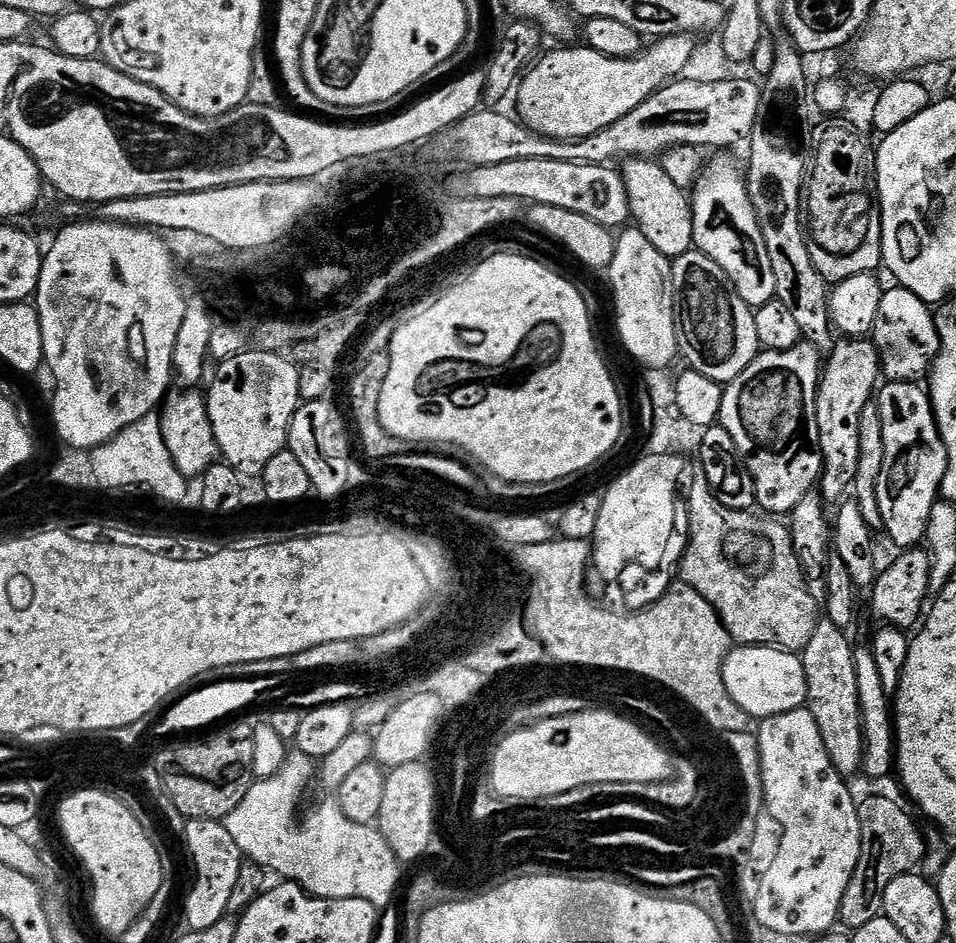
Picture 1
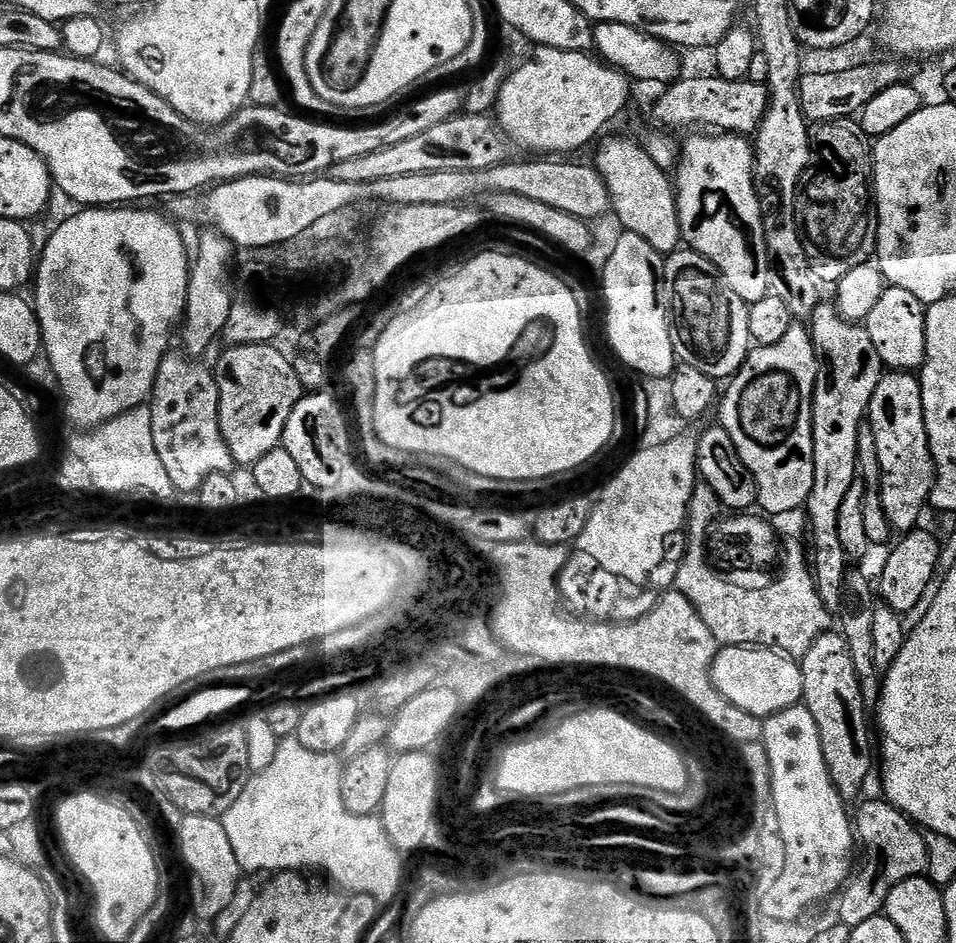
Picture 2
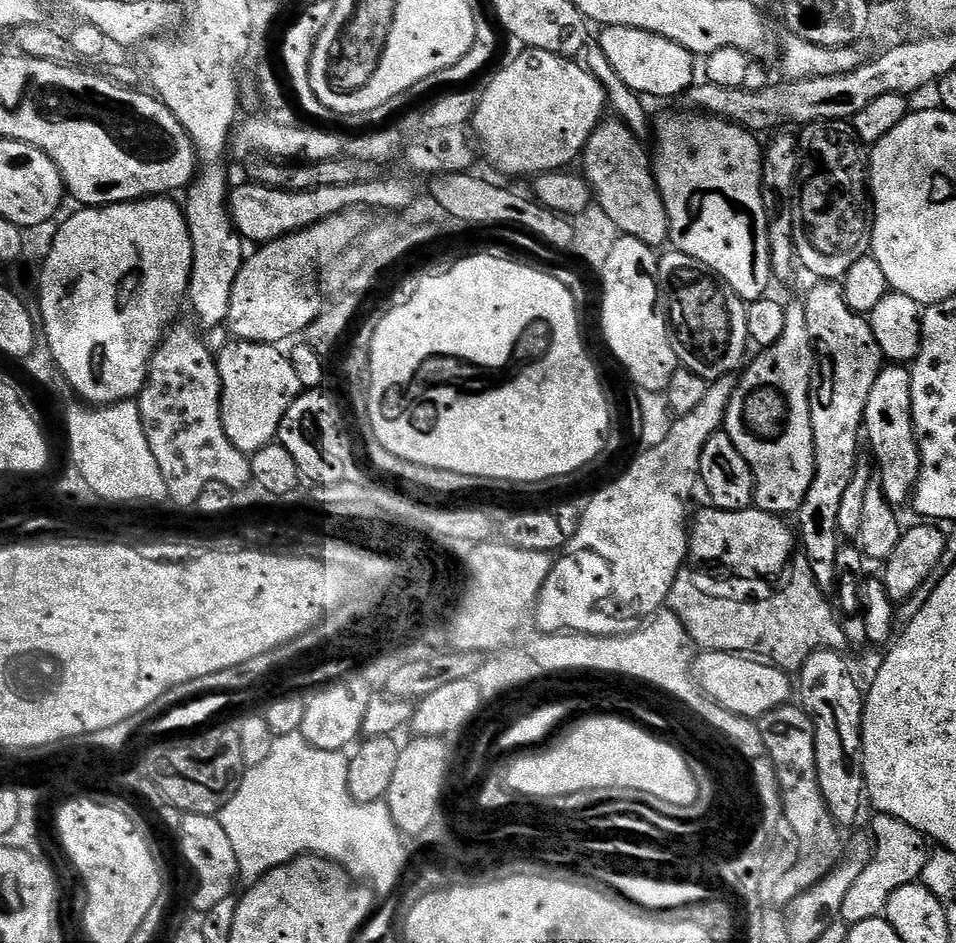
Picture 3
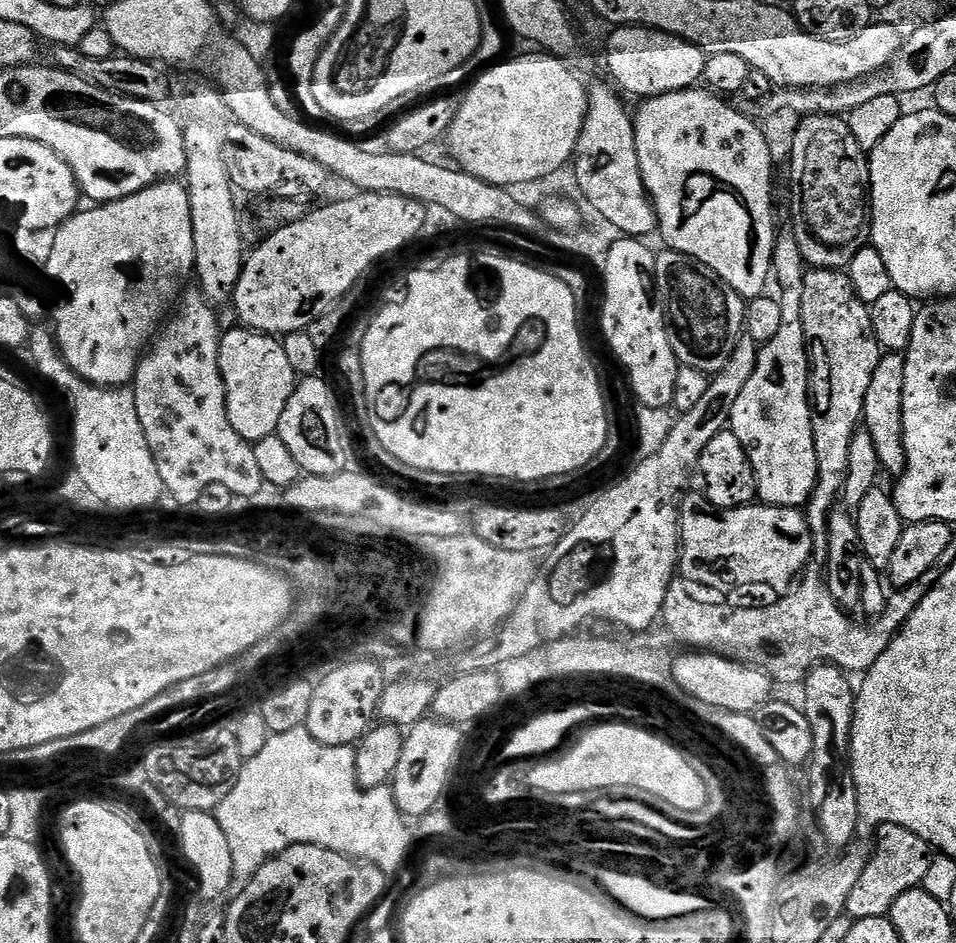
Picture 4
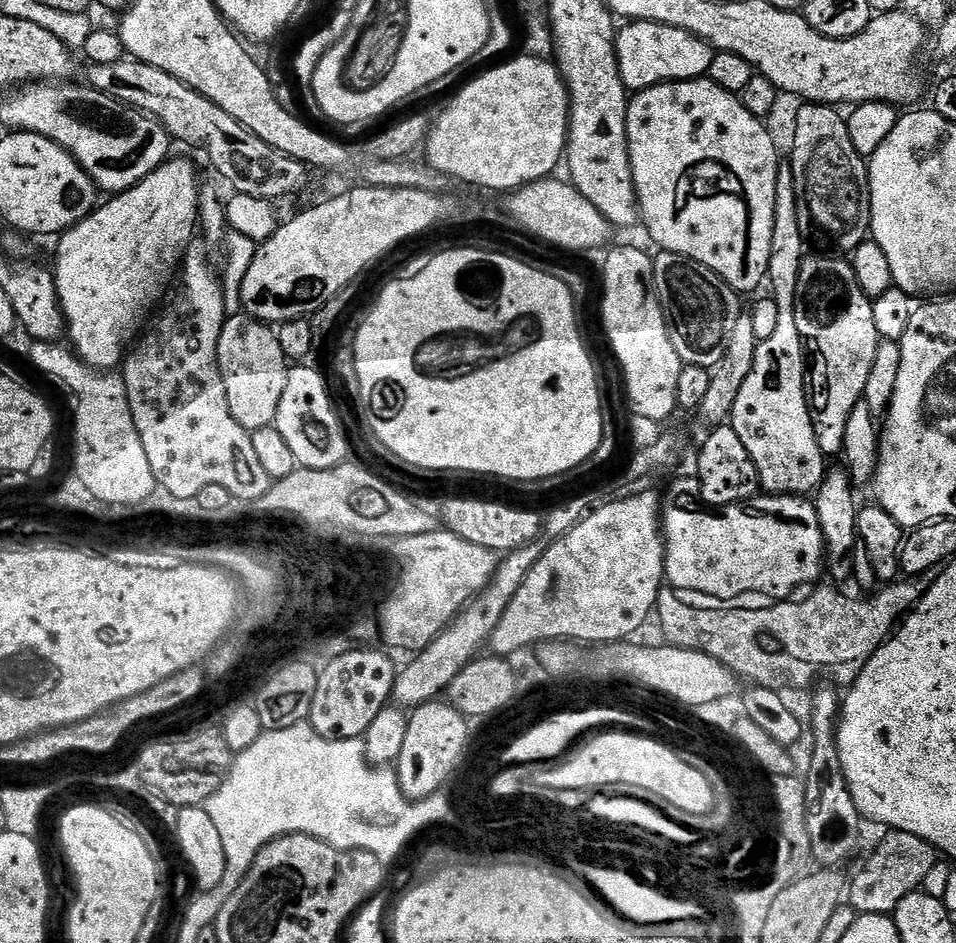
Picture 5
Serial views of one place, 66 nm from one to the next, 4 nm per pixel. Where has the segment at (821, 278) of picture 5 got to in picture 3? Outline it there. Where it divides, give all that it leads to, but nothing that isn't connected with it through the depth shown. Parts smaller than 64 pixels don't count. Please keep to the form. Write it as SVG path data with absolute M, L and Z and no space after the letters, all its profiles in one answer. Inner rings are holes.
M816 282L816 285L809 290L808 296L803 297L804 309L806 310L806 326L810 326L810 338L816 350L818 357L818 402L812 405L812 433L814 434L814 458L816 459L816 469L814 470L814 482L810 482L810 490L806 490L806 498L802 502L798 519L800 519L800 532L798 528L798 540L802 545L803 555L807 556L810 562L810 574L814 574L814 582L818 582L818 586L824 593L828 594L835 589L836 571L838 570L838 550L842 547L842 537L840 527L838 526L838 510L842 507L842 498L846 495L846 489L850 487L850 478L854 478L854 470L856 469L856 461L858 453L856 447L862 444L862 429L864 427L864 411L866 410L866 402L870 398L870 390L874 387L874 378L878 378L882 367L882 357L880 355L880 347L874 338L874 330L869 326L867 319L861 313L854 311L846 302L844 297L844 289L836 282Z

